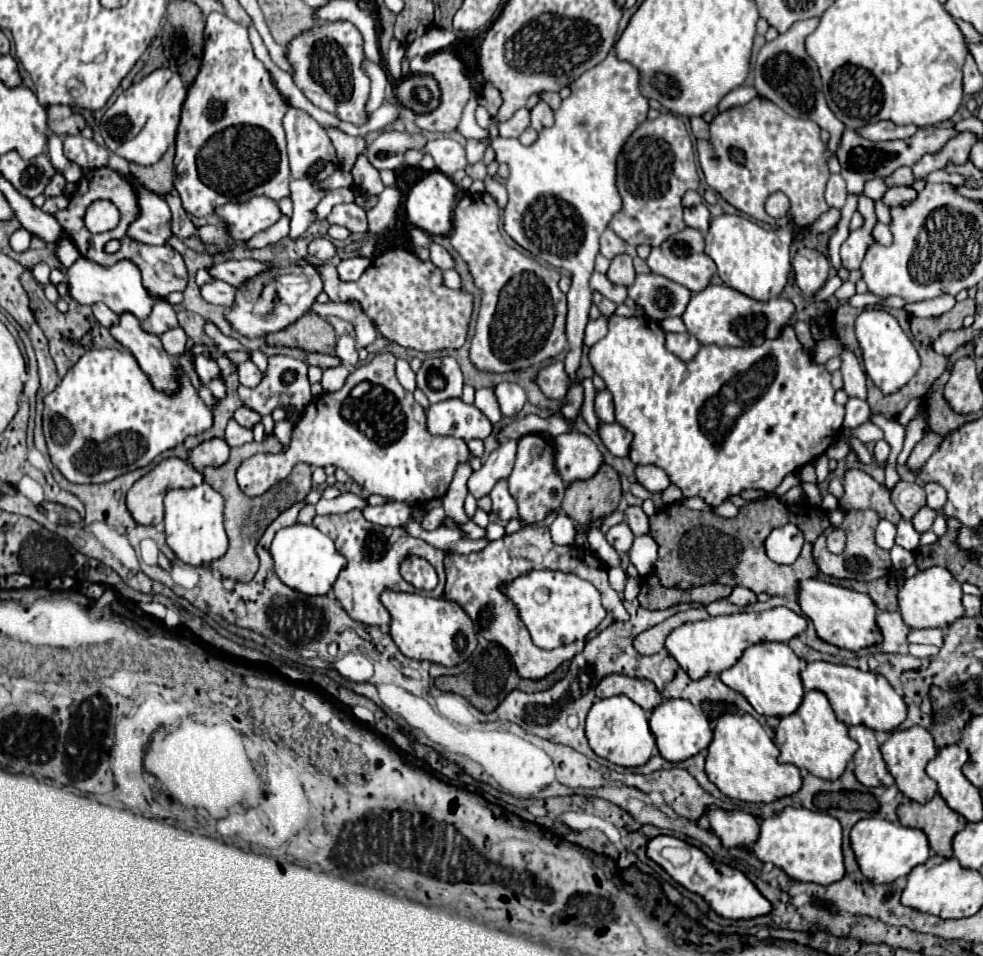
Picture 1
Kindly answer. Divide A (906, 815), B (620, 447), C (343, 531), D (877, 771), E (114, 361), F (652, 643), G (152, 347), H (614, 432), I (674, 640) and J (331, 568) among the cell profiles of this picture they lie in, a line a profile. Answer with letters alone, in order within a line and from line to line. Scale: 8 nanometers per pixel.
A
B H
C
D
E
F
G
I
J

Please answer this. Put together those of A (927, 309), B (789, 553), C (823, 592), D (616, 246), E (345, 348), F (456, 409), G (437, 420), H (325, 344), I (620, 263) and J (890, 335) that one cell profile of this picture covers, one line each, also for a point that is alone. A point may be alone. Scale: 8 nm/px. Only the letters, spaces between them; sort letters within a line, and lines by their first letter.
A
B
C
D
E
F G
H
I
J

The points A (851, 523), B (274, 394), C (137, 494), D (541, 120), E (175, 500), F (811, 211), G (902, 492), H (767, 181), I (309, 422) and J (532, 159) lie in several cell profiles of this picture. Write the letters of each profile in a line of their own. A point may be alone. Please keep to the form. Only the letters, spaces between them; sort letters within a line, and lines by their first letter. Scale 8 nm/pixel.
A
B
C
D
E
F H
G
I
J

